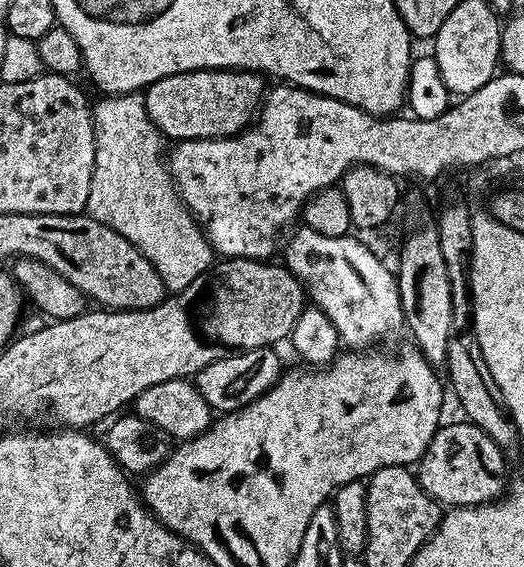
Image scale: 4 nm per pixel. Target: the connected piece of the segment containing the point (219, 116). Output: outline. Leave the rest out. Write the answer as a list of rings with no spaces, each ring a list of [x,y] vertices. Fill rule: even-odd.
[[[190,70],[157,80],[146,87],[143,99],[152,124],[168,139],[230,138],[232,134],[246,130],[256,117],[265,97],[263,82],[264,75],[256,74],[253,70]]]

